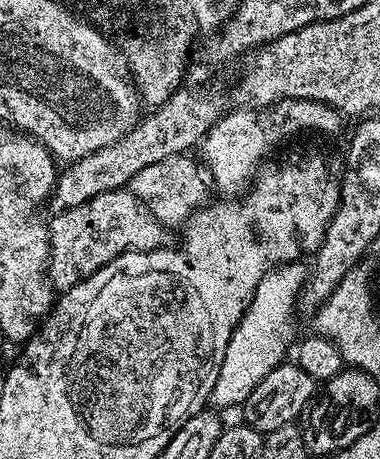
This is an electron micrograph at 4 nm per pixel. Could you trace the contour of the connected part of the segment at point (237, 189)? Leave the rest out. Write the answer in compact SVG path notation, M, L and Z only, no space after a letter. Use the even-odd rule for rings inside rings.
M287 98L284 102L274 102L272 106L259 109L239 108L224 113L217 124L203 138L202 161L207 161L210 181L223 194L243 196L251 189L252 182L268 156L274 155L282 142L298 136L302 130L316 130L319 134L331 134L339 126L341 115L323 102L304 98ZM211 169L211 174L210 170ZM215 181L215 182L214 182Z

